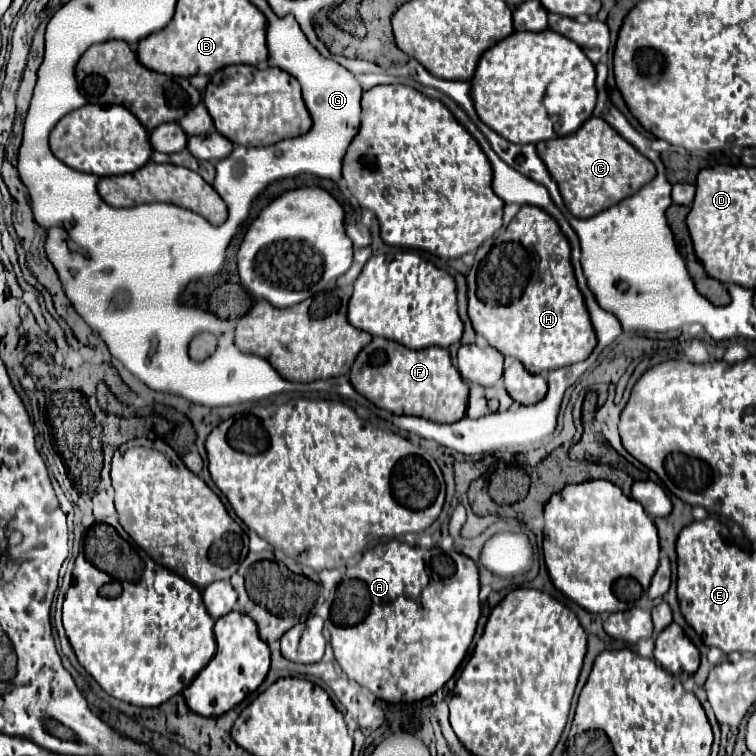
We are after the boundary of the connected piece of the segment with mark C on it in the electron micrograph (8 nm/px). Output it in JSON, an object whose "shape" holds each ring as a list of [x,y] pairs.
{"shape":[[[590,117],[576,133],[542,141],[536,149],[552,179],[558,183],[566,207],[576,217],[592,217],[620,203],[628,195],[634,195],[656,177],[654,163],[640,155],[634,145],[630,145],[600,117]]]}

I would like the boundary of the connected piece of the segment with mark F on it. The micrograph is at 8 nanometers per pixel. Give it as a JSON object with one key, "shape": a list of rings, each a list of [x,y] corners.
{"shape":[[[374,337],[356,357],[350,371],[350,383],[376,407],[400,415],[420,415],[438,423],[456,423],[466,415],[468,407],[468,387],[452,365],[450,353],[442,347],[414,351],[390,339]]]}

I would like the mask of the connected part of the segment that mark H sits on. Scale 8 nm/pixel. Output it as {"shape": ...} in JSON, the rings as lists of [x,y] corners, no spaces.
{"shape":[[[522,205],[518,215],[504,229],[504,239],[516,239],[516,243],[524,243],[528,251],[536,251],[536,271],[532,271],[524,295],[520,295],[516,303],[508,303],[508,307],[480,307],[476,289],[470,287],[468,315],[474,331],[500,353],[518,359],[534,375],[588,359],[596,347],[596,333],[576,285],[570,263],[570,243],[558,223],[540,207]]]}

